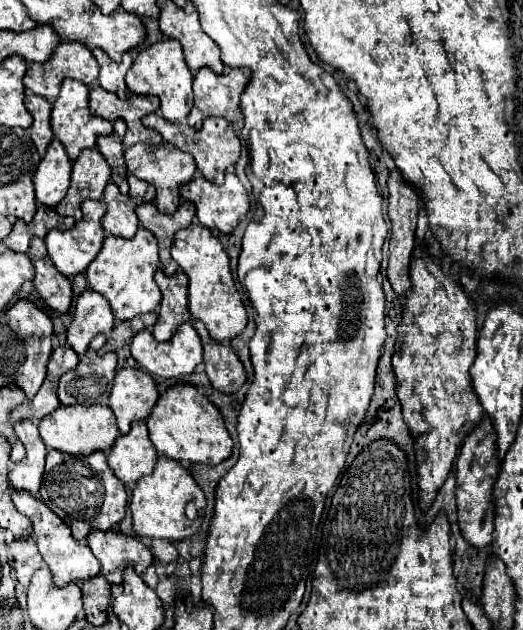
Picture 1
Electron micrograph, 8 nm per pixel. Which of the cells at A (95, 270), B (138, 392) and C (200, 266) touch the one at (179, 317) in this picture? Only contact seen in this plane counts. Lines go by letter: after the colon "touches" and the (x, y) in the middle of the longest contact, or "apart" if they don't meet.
A: touches (158, 287)
B: apart
C: touches (187, 292)

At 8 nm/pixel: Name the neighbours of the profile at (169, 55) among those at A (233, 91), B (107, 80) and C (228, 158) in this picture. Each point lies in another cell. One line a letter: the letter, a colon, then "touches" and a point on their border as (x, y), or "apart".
A: touches (192, 97)
B: touches (125, 81)
C: touches (169, 120)

